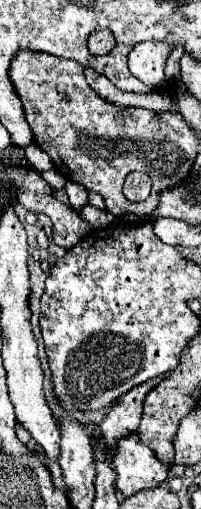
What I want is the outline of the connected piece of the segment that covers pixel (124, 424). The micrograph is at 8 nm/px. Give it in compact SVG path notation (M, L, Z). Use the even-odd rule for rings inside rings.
M163 373L151 381L145 381L143 385L131 389L129 393L125 393L123 397L119 397L111 409L107 411L105 419L101 421L101 433L107 441L107 445L115 445L115 441L119 441L119 437L125 437L127 433L133 433L139 427L141 421L141 411L143 411L143 399L145 395L157 387L169 373Z

